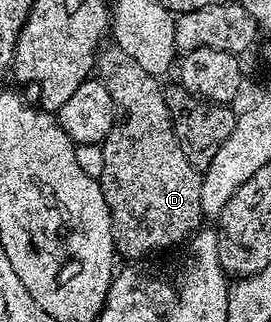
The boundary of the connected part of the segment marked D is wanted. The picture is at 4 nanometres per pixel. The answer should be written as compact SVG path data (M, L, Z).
M112 44L110 48L101 49L99 51L96 65L94 67L95 73L98 75L100 81L106 84L106 92L110 92L110 96L114 100L118 111L119 120L114 124L114 128L110 132L110 136L102 144L104 151L104 160L99 167L98 181L100 184L100 191L108 205L108 211L112 217L112 237L116 239L116 253L117 255L126 257L128 260L140 260L136 258L144 258L147 254L152 254L155 250L168 250L171 246L179 247L181 244L188 241L197 230L202 226L202 215L200 213L200 197L202 196L202 184L200 179L202 177L201 171L195 170L190 164L190 160L186 156L186 152L182 152L178 136L174 132L174 124L172 123L172 113L170 108L166 108L166 100L164 99L164 91L162 89L162 82L157 75L146 72L146 68L142 68L142 64L138 64L138 60L134 60L131 56L126 56L126 52L122 52L120 47Z

